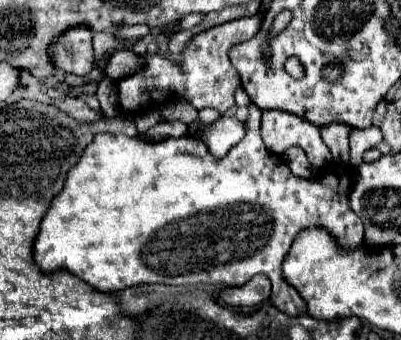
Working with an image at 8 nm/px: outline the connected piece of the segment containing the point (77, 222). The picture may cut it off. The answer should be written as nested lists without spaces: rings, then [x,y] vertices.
[[[250,105],[250,117],[246,121],[246,131],[248,135],[234,145],[226,157],[216,159],[214,155],[208,153],[206,145],[190,135],[184,137],[170,137],[170,139],[162,139],[158,143],[144,143],[136,137],[126,137],[126,135],[96,135],[92,139],[92,143],[84,149],[84,155],[80,155],[76,167],[72,167],[72,171],[68,171],[68,179],[64,181],[64,191],[60,191],[60,195],[56,195],[56,199],[52,199],[44,219],[40,221],[40,229],[36,235],[36,241],[32,245],[32,261],[34,265],[42,271],[42,273],[56,273],[56,271],[68,271],[72,275],[76,275],[78,279],[82,279],[84,283],[88,283],[90,287],[94,287],[96,291],[102,293],[116,293],[122,291],[130,285],[136,283],[162,283],[162,285],[198,285],[198,283],[224,283],[224,285],[244,285],[248,283],[254,275],[264,273],[270,281],[272,281],[272,291],[274,291],[274,307],[286,315],[302,315],[306,313],[306,303],[300,297],[300,293],[290,287],[286,283],[286,279],[282,277],[282,259],[288,253],[294,235],[304,229],[304,227],[324,227],[328,229],[336,241],[342,247],[358,247],[364,241],[364,227],[362,221],[358,219],[358,215],[352,211],[350,207],[350,191],[352,191],[352,169],[348,167],[338,167],[336,171],[322,171],[318,177],[314,179],[300,179],[296,175],[290,173],[290,169],[286,167],[284,161],[274,161],[274,159],[282,159],[282,157],[272,157],[272,153],[264,147],[262,139],[260,139],[260,115],[262,111],[254,105]]]

